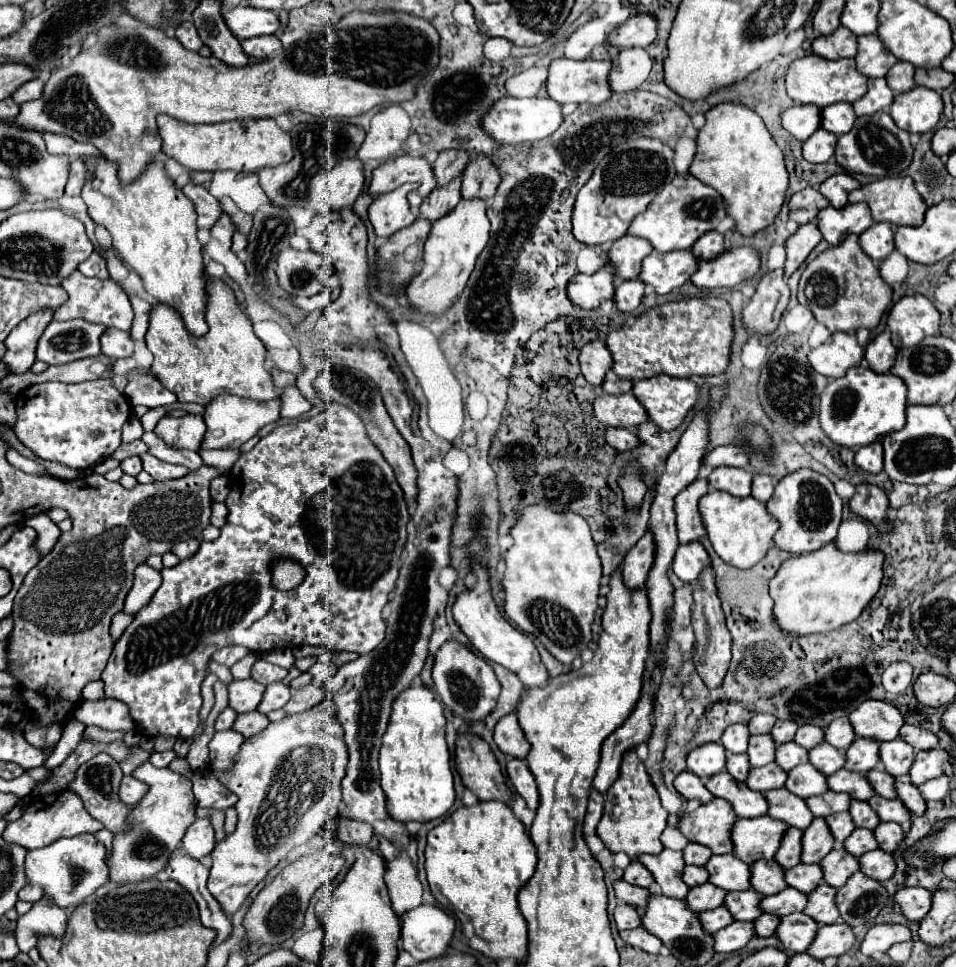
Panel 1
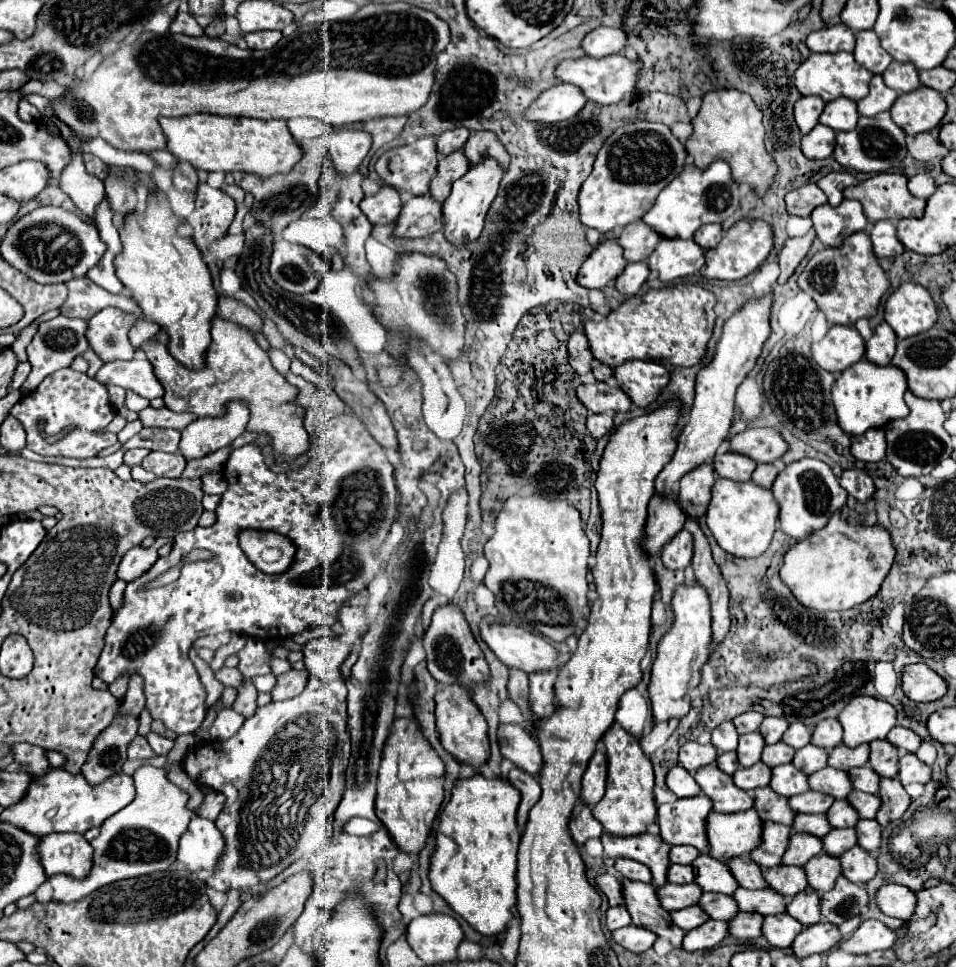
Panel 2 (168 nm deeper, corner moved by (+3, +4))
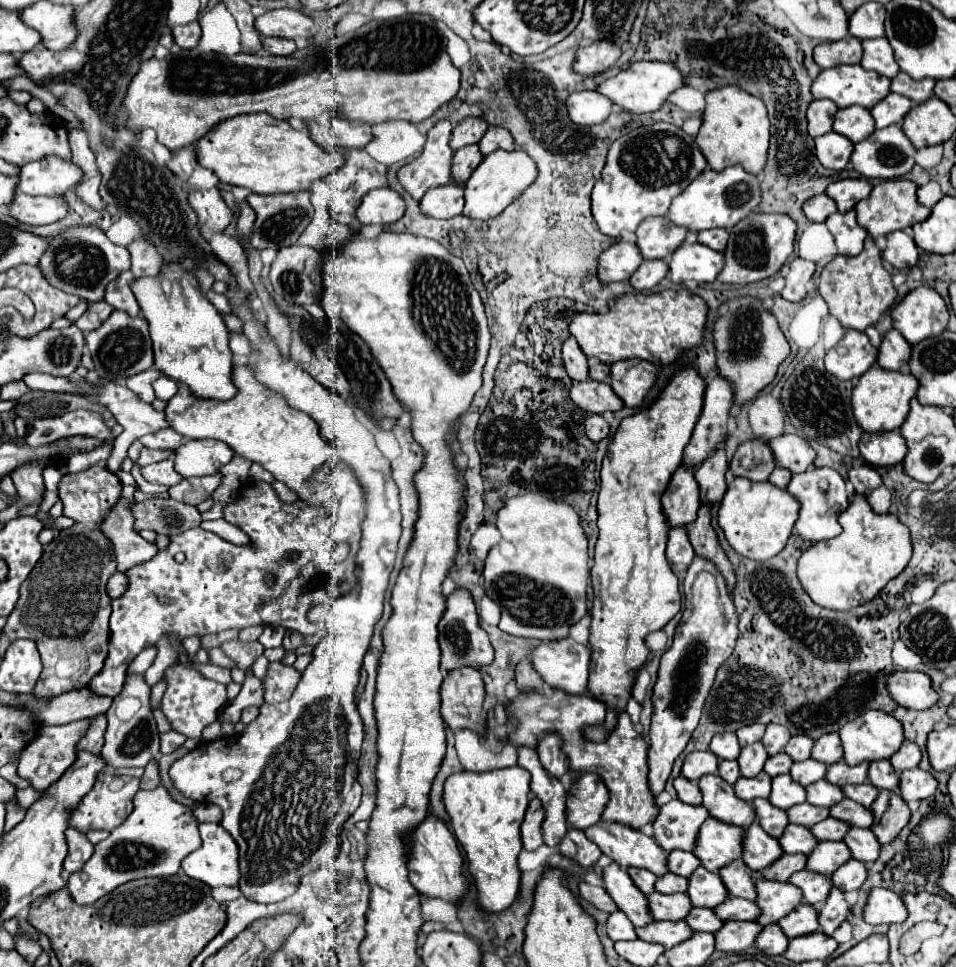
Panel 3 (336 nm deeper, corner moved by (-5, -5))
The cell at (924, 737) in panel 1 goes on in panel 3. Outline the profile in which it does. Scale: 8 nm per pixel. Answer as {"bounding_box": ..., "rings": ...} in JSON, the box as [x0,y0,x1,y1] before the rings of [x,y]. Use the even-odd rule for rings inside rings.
{"bounding_box":[890,740,920,772],"rings":[[[904,740],[902,748],[890,758],[890,764],[894,766],[896,772],[904,772],[904,770],[910,770],[910,768],[916,768],[918,762],[920,762],[920,748],[910,742],[910,740]]]}

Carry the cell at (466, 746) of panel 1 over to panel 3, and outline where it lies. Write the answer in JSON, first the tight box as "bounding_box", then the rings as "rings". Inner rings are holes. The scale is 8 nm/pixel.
{"bounding_box":[440,668,486,734],"rings":[[[476,668],[450,670],[440,688],[442,718],[450,728],[466,726],[484,734],[486,720],[480,716],[484,704],[484,682]]]}

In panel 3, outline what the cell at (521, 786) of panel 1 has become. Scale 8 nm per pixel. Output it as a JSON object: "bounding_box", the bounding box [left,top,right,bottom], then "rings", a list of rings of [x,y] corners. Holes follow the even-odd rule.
{"bounding_box":[522,798,544,850],"rings":[[[538,798],[530,800],[530,806],[526,810],[526,818],[522,822],[522,844],[524,850],[536,850],[540,848],[542,842],[542,820],[544,820],[544,810]]]}

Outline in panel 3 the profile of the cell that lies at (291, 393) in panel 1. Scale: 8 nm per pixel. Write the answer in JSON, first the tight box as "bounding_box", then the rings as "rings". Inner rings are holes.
{"bounding_box":[230,334,252,362],"rings":[[[230,334],[230,350],[234,352],[234,362],[244,362],[252,354],[252,346],[244,334]]]}

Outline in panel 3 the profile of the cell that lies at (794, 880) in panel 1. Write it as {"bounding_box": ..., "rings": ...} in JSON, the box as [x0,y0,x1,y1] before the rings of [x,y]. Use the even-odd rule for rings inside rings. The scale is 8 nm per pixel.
{"bounding_box":[756,880,802,926],"rings":[[[756,880],[756,904],[760,906],[760,926],[768,926],[784,918],[792,912],[800,902],[802,894],[790,882],[770,882],[770,880]]]}

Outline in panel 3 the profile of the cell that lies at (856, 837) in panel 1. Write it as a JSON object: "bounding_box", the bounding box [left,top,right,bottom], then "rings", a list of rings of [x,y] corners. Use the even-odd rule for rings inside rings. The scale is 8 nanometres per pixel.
{"bounding_box":[806,842,850,876],"rings":[[[818,842],[816,850],[808,854],[806,870],[830,876],[834,870],[838,870],[848,860],[850,860],[850,854],[844,842]]]}

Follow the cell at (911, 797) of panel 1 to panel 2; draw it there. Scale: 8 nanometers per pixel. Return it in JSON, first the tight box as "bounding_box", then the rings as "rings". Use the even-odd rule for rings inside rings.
{"bounding_box":[876,779,912,827],"rings":[[[882,779],[878,795],[882,797],[882,807],[876,815],[876,821],[882,827],[896,821],[896,819],[900,819],[912,803],[910,795],[904,791],[904,787],[900,785],[898,779]]]}

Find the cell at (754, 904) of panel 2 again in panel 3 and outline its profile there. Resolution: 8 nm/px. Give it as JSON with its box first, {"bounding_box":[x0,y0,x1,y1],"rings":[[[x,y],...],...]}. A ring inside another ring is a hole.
{"bounding_box":[714,898,760,920],"rings":[[[726,898],[720,906],[714,908],[714,914],[720,920],[748,920],[748,918],[758,918],[760,910],[756,902],[742,900],[742,898]]]}

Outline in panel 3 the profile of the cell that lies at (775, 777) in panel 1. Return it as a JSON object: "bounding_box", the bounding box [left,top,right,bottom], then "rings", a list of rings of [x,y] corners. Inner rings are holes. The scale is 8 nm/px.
{"bounding_box":[734,772,772,802],"rings":[[[760,772],[754,778],[740,776],[738,782],[734,784],[734,790],[740,800],[752,802],[754,798],[768,798],[770,796],[770,782],[772,782],[772,778],[766,772]]]}

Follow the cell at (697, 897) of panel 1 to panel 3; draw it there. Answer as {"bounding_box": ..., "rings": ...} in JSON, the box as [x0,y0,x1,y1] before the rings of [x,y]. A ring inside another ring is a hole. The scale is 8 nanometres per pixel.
{"bounding_box":[646,892,692,920],"rings":[[[652,892],[646,896],[648,908],[654,920],[684,920],[692,910],[688,894],[660,894]]]}

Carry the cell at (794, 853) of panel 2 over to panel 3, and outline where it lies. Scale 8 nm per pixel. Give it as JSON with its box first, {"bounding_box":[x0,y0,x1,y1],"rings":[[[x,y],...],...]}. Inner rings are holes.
{"bounding_box":[756,854,806,882],"rings":[[[784,854],[784,856],[780,856],[780,860],[772,862],[772,866],[768,866],[768,870],[756,872],[756,876],[784,882],[784,880],[788,880],[794,872],[804,870],[804,866],[806,866],[806,856],[804,856],[804,854]]]}

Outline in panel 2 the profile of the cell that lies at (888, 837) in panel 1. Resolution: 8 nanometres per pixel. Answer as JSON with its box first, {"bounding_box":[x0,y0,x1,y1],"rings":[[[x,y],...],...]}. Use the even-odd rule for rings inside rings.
{"bounding_box":[856,819,882,853],"rings":[[[860,819],[856,823],[856,833],[858,833],[858,845],[870,853],[876,853],[880,849],[880,837],[882,837],[882,827],[878,825],[876,819]]]}

